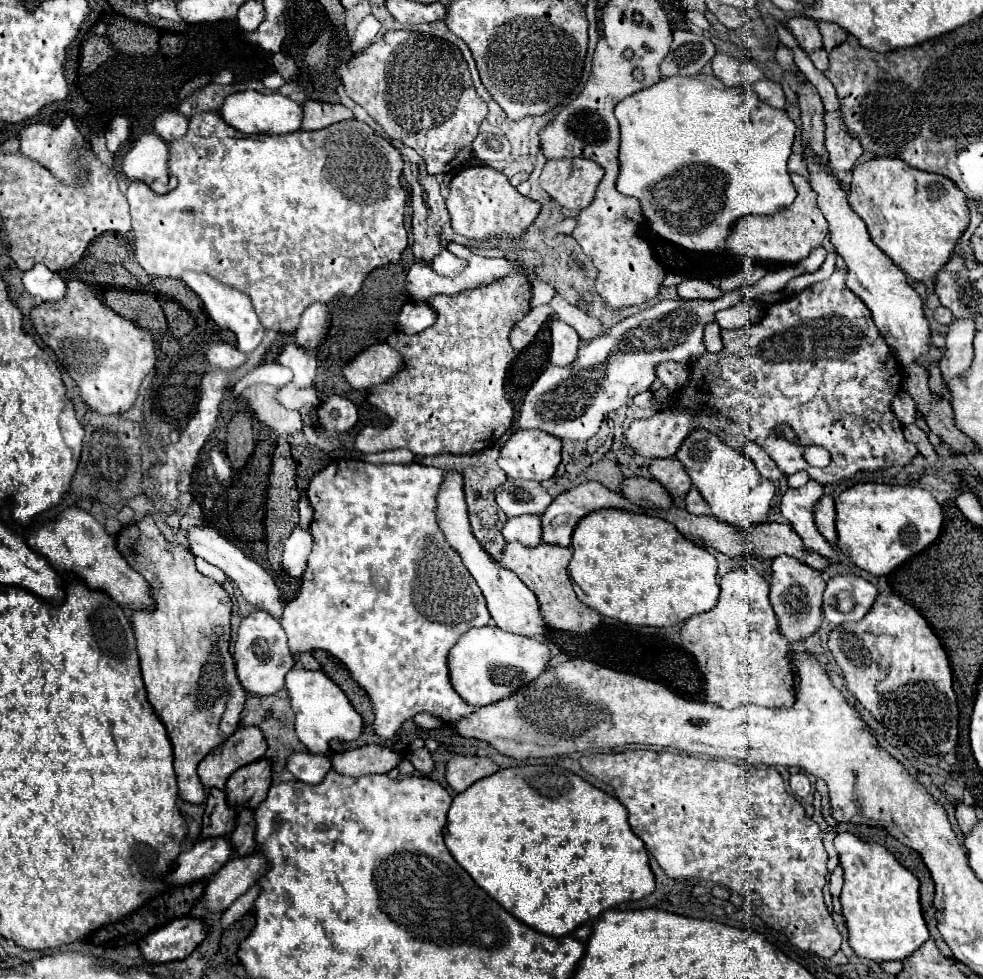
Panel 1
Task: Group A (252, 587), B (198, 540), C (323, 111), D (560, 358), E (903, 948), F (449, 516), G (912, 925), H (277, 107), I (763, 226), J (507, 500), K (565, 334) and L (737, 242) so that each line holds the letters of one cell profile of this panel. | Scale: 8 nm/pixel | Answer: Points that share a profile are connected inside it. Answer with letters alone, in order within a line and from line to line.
A B
C
D K
E G
F
H
I L
J

